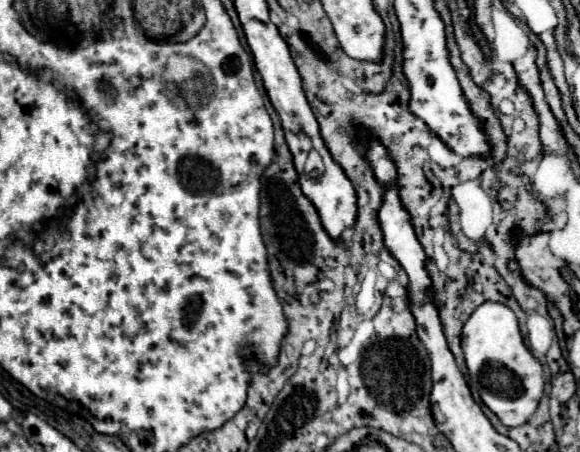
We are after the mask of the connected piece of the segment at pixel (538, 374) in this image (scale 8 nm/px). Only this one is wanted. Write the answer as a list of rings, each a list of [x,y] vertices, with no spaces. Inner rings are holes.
[[[483,302],[463,324],[461,346],[465,352],[471,386],[479,392],[485,406],[505,426],[525,424],[537,410],[545,376],[541,362],[527,350],[523,342],[513,310],[499,302]]]

